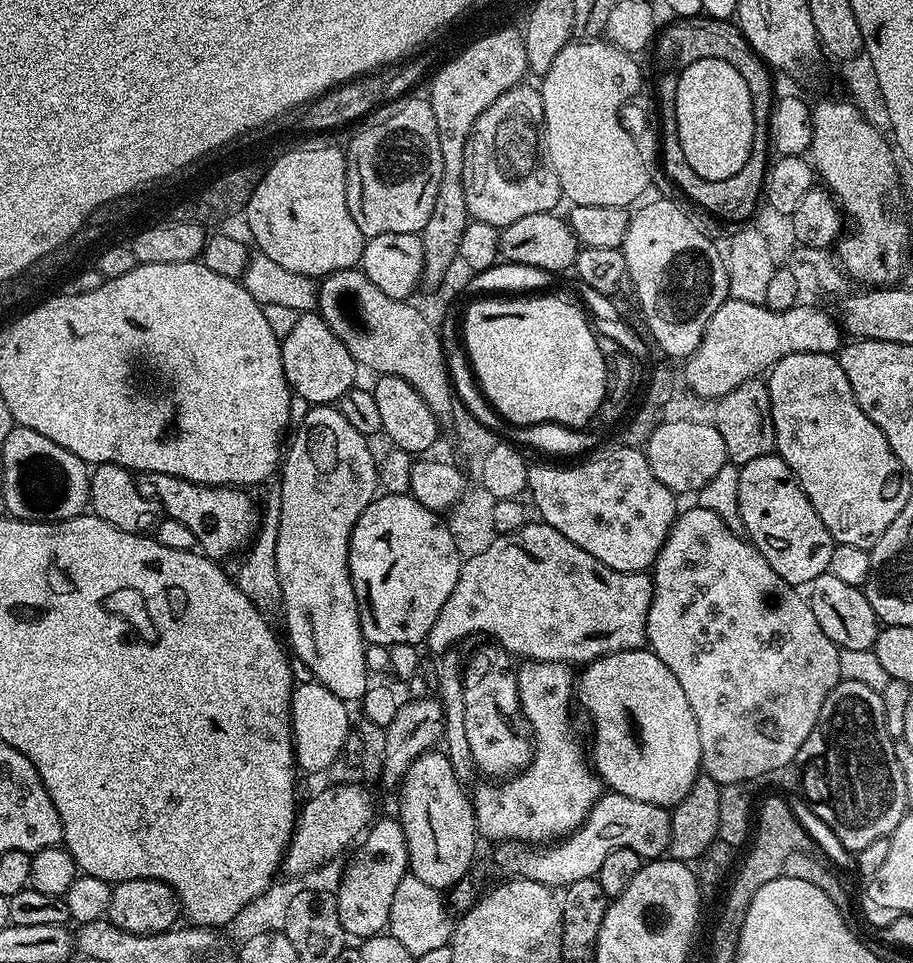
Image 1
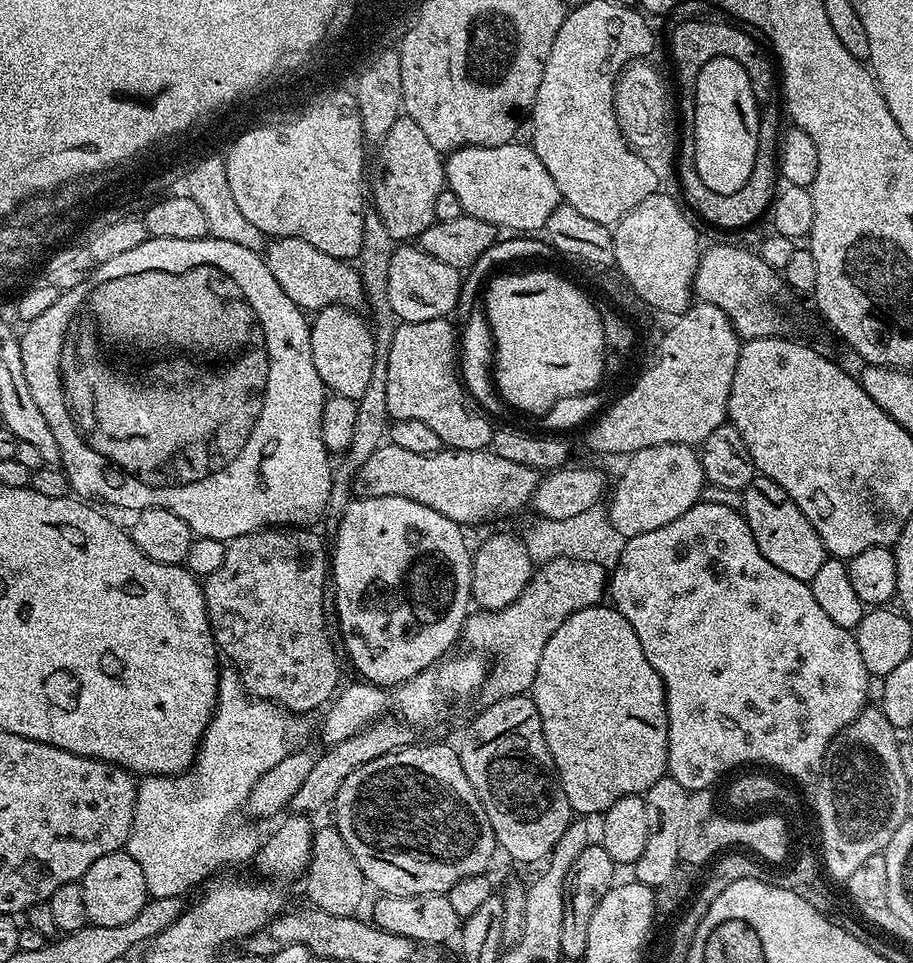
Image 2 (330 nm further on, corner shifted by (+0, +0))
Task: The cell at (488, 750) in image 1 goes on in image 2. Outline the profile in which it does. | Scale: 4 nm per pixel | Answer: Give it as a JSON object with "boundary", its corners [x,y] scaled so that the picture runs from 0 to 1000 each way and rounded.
{"boundary":[[[582,722],[560,723],[525,736],[527,739],[517,748],[517,753],[508,760],[508,769],[502,773],[506,800],[519,816],[519,825],[537,849],[537,858],[543,867],[543,874],[549,886],[570,897],[587,897],[590,893],[599,894],[605,881],[620,866],[622,857],[629,850],[629,844],[605,793],[605,784],[598,775],[594,758],[594,746],[589,733],[585,733]]]}

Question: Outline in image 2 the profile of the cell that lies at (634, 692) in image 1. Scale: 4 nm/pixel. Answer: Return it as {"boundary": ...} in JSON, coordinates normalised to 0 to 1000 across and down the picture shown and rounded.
{"boundary":[[[654,629],[633,633],[602,658],[602,667],[594,674],[594,684],[589,687],[589,700],[585,700],[585,708],[581,722],[585,733],[589,733],[589,741],[594,746],[594,758],[598,766],[598,775],[605,784],[605,793],[609,798],[609,805],[613,808],[613,815],[624,833],[628,844],[645,849],[652,845],[660,845],[677,829],[682,827],[700,827],[712,820],[721,808],[728,806],[732,800],[732,726],[727,720],[725,704],[712,692],[712,683],[703,676],[703,667],[699,667],[699,658],[694,658],[694,650],[681,642],[681,638],[674,629]]]}

